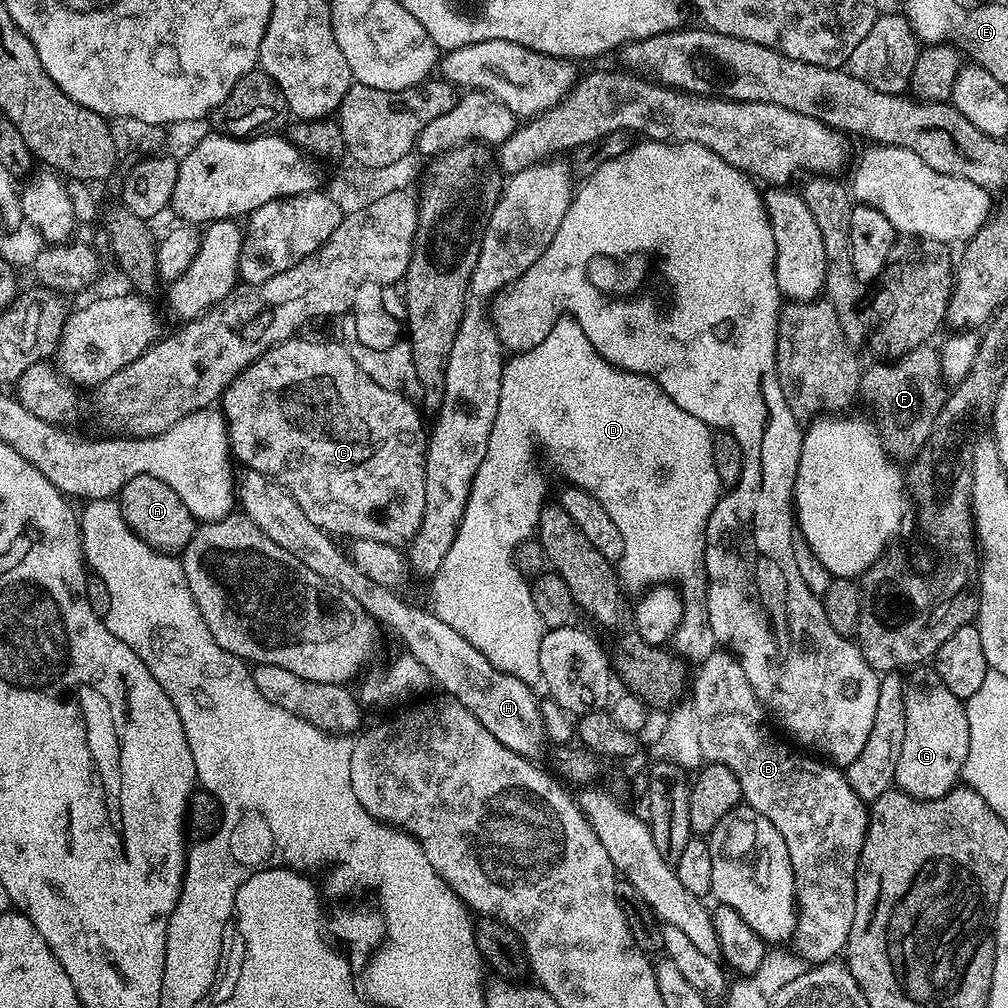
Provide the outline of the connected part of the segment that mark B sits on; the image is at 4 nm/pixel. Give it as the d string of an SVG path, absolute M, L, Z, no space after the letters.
M728 650L711 652L706 659L699 661L697 668L700 669L697 672L695 669L690 688L690 696L692 692L696 699L690 708L694 713L698 742L702 745L702 754L707 763L724 764L734 772L740 783L743 803L762 814L762 818L769 820L774 830L782 834L782 842L786 842L790 866L796 879L794 952L809 965L827 964L835 961L847 946L847 935L854 917L855 874L867 834L869 809L865 801L854 794L847 775L839 767L811 755L799 756L782 741L772 737L771 730L764 728L766 709L763 704L752 704L754 690L750 684L744 684L746 670L736 672L738 663Z

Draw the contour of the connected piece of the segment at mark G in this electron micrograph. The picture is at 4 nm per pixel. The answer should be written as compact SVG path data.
M920 666L907 673L904 682L904 701L906 702L906 738L902 742L902 754L898 758L896 779L894 781L895 787L904 791L908 795L912 795L916 799L938 799L941 796L946 795L950 789L957 787L958 781L961 779L964 771L966 754L970 750L970 722L966 718L965 701L960 700L954 694L950 694L950 689L946 687L946 682L942 682L942 678L938 678L938 674L928 666Z

